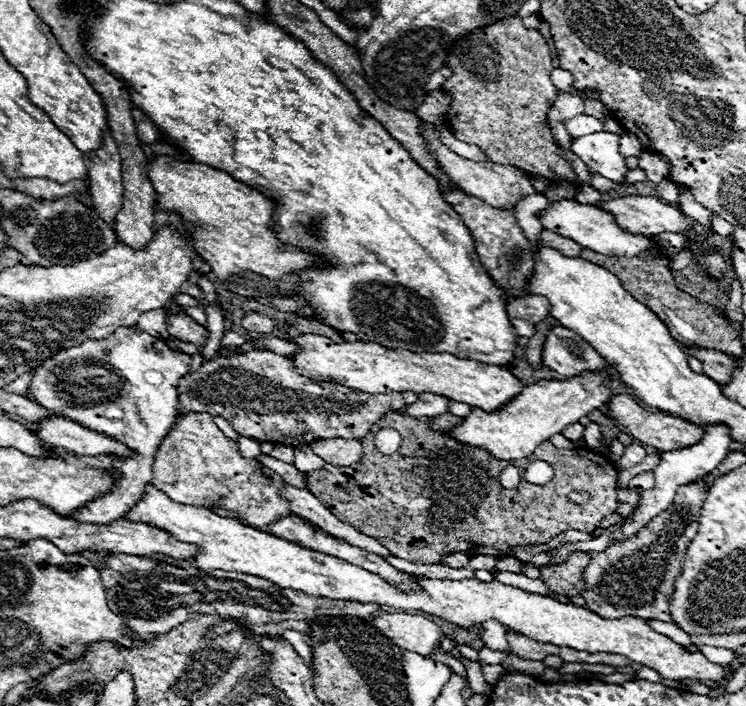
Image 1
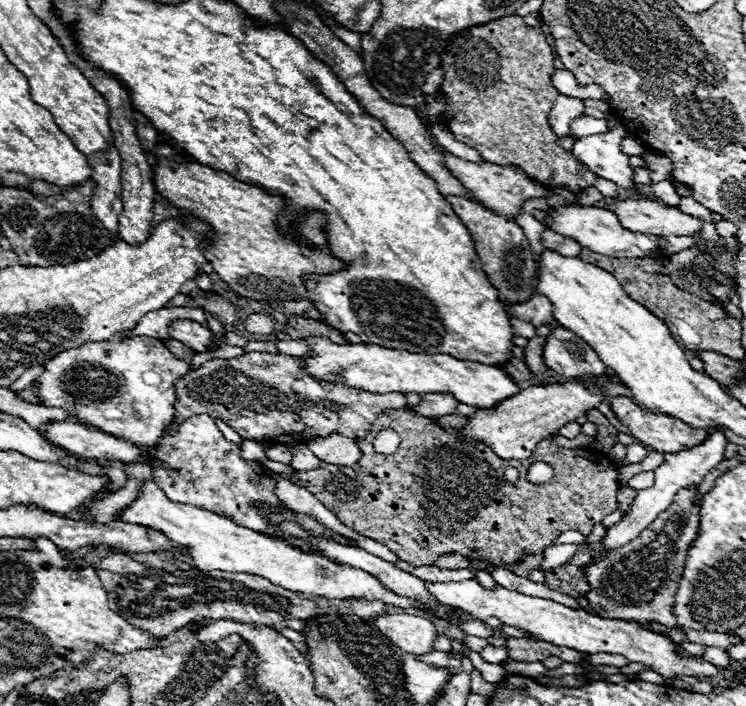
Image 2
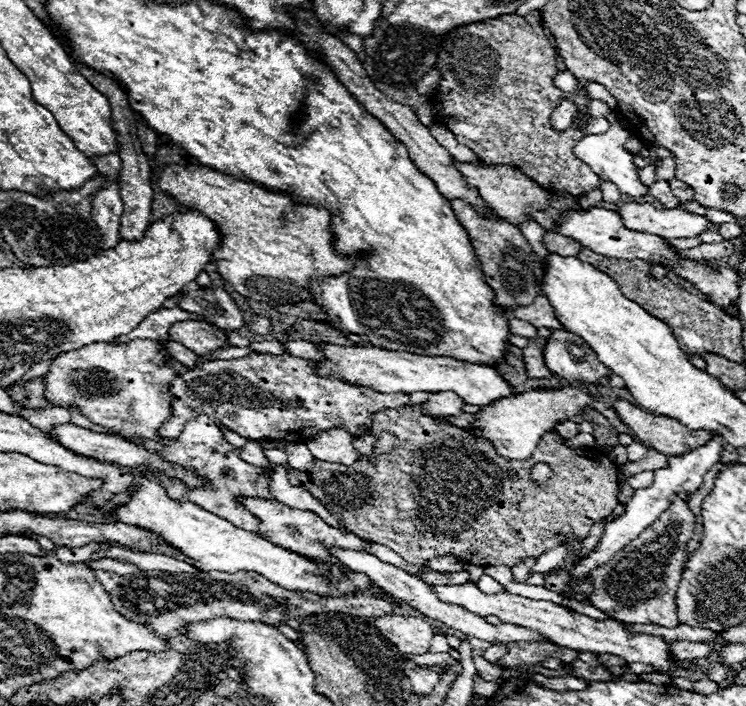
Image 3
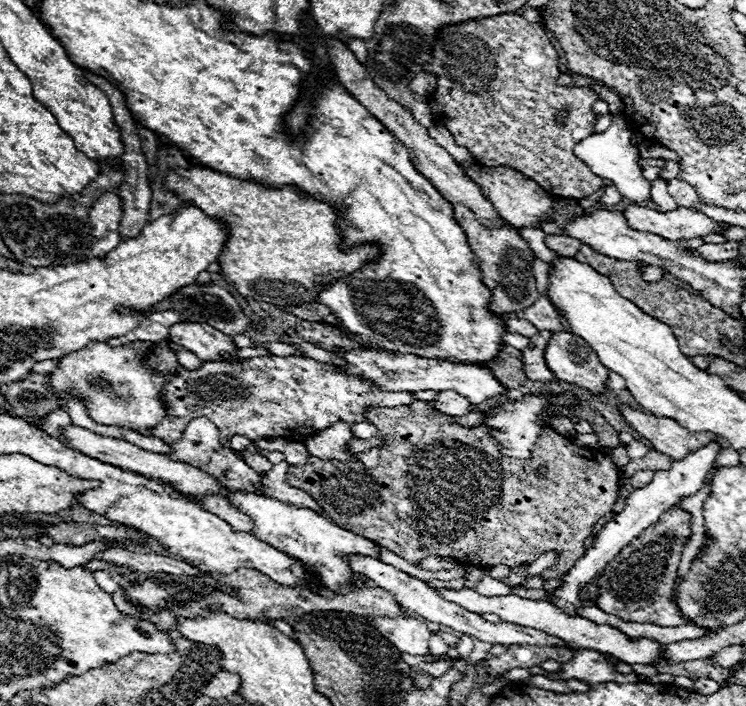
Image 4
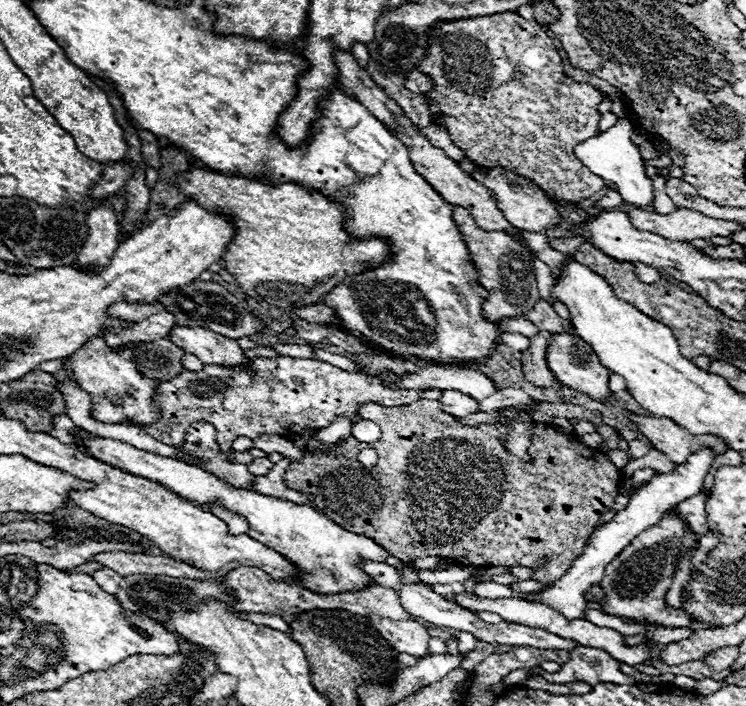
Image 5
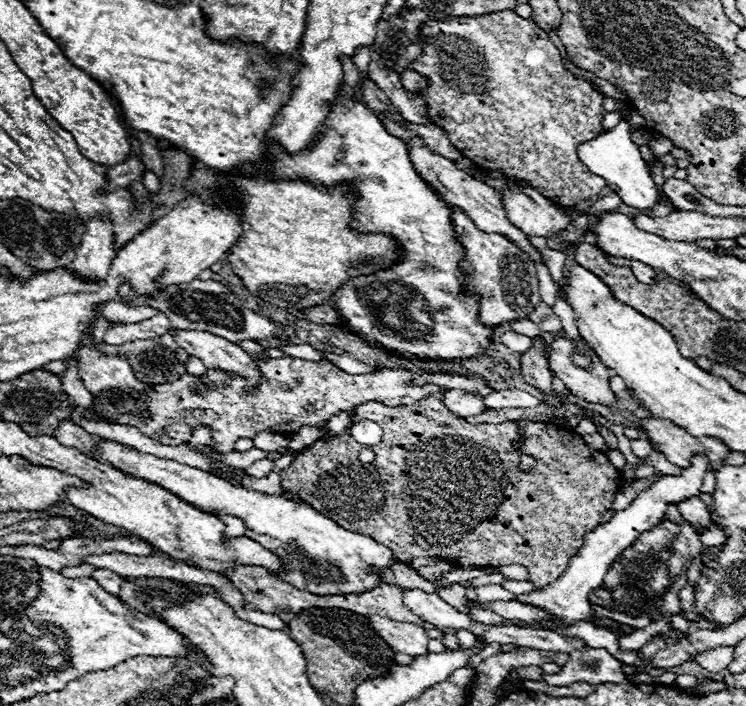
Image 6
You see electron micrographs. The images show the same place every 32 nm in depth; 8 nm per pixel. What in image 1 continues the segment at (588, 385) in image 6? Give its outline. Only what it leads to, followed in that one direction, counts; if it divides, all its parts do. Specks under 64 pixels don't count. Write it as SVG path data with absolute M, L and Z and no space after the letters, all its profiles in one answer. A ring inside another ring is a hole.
M556 326L548 332L542 362L550 370L568 378L606 368L606 362L600 358L600 354L586 340L564 326Z

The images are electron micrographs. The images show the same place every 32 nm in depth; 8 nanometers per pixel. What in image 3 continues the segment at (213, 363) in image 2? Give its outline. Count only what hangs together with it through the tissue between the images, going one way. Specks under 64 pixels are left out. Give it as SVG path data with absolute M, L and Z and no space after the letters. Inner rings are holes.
M252 354L236 360L210 360L196 370L186 370L174 378L170 394L172 414L158 428L158 436L168 440L178 438L186 420L206 414L208 418L214 418L214 424L222 424L248 440L274 438L304 444L308 438L340 424L356 436L360 424L372 424L370 416L376 410L410 404L410 396L402 392L382 394L332 376L318 376L312 360L290 354Z

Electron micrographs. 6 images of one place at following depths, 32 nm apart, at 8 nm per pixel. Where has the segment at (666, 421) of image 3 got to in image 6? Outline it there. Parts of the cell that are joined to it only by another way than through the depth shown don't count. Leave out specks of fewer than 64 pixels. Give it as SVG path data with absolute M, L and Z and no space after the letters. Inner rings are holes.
M660 418L642 420L642 428L648 434L648 440L656 442L664 452L666 460L678 468L688 468L692 464L692 456L696 454L708 454L712 456L712 464L708 466L708 470L716 472L724 466L724 458L728 456L730 450L718 438L690 436L674 422L666 422Z

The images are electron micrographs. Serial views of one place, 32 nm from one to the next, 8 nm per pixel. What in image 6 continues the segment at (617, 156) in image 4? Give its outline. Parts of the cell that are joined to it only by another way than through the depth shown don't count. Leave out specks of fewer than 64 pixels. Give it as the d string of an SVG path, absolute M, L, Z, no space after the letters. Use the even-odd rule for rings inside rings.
M622 120L618 126L610 128L606 134L592 138L586 144L580 144L578 156L594 174L602 176L608 182L608 186L622 198L626 206L636 210L652 210L658 204L662 192L658 190L652 176L648 174L648 164L642 160L638 146L630 140L630 134L632 130L628 122Z

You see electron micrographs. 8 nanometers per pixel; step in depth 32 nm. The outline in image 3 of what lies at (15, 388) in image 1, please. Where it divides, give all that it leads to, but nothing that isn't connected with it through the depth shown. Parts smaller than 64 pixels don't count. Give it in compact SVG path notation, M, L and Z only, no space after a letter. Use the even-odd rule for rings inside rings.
M50 360L34 364L34 366L32 366L32 368L30 368L30 370L28 370L28 372L26 372L26 374L20 380L18 380L17 384L24 384L32 378L42 376L43 374L49 371L50 364Z

